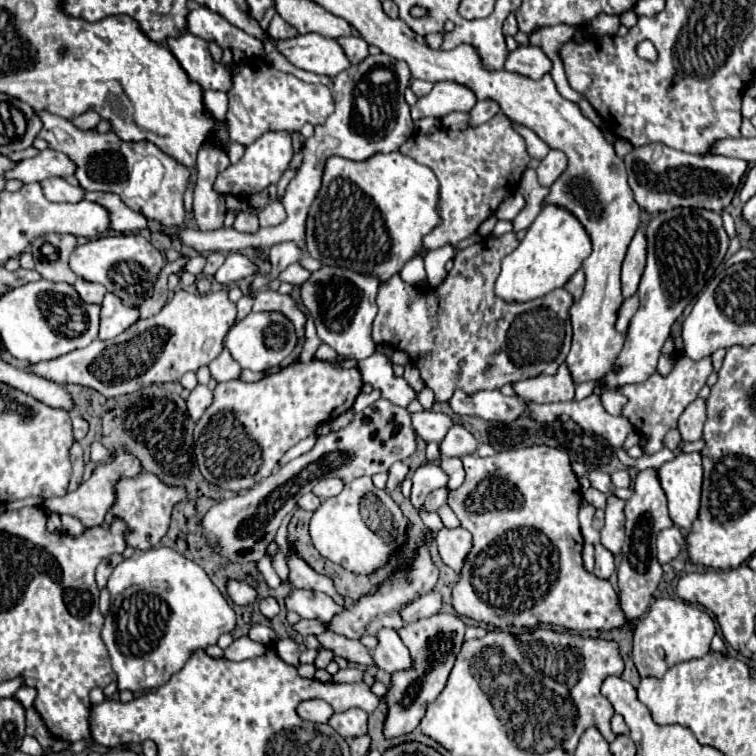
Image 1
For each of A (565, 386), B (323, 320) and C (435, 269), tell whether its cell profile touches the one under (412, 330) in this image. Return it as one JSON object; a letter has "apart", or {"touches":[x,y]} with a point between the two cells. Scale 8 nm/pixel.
{"A":{"touches":[538,375]},"B":{"touches":[375,315]},"C":{"touches":[440,285]}}

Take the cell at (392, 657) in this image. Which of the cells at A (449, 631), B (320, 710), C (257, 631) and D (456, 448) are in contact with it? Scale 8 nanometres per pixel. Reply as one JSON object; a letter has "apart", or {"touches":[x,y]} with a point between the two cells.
{"A":{"touches":[408,652]},"B":"apart","C":"apart","D":"apart"}

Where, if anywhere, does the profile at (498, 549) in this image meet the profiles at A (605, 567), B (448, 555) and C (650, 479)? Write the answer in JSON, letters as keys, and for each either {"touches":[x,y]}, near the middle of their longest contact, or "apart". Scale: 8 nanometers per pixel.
{"A":{"touches":[600,577]},"B":{"touches":[470,546]},"C":{"touches":[621,608]}}

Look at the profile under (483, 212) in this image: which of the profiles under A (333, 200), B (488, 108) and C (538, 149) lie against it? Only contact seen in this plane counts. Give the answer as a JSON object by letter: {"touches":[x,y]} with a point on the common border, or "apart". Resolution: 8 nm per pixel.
{"A":{"touches":[438,193]},"B":{"touches":[486,121]},"C":{"touches":[523,139]}}

